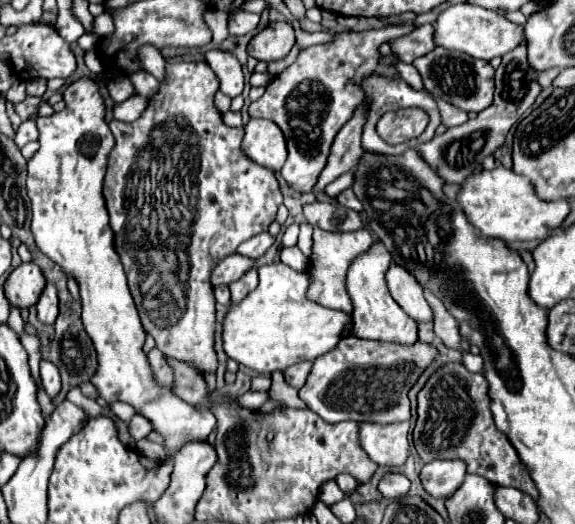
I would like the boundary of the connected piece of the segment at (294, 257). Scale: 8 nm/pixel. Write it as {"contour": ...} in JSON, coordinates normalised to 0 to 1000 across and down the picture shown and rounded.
{"contour":[[[517,469],[510,473],[492,473],[489,477],[489,500],[517,519],[527,519],[527,511],[534,511],[534,489],[527,489],[527,481],[520,481]]]}

